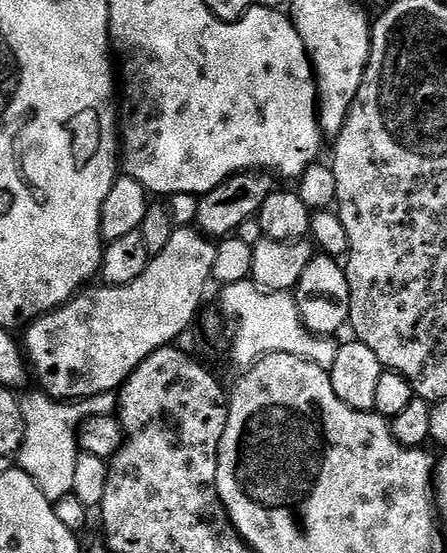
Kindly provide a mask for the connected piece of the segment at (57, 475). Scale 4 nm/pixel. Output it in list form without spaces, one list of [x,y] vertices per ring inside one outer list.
[[[32,389],[28,396],[20,399],[20,412],[24,422],[24,444],[18,456],[19,470],[25,471],[42,489],[42,493],[53,501],[64,499],[74,489],[74,465],[82,453],[78,446],[80,425],[92,415],[111,415],[117,410],[115,394],[101,395],[98,403],[88,401],[57,401],[39,389]]]

